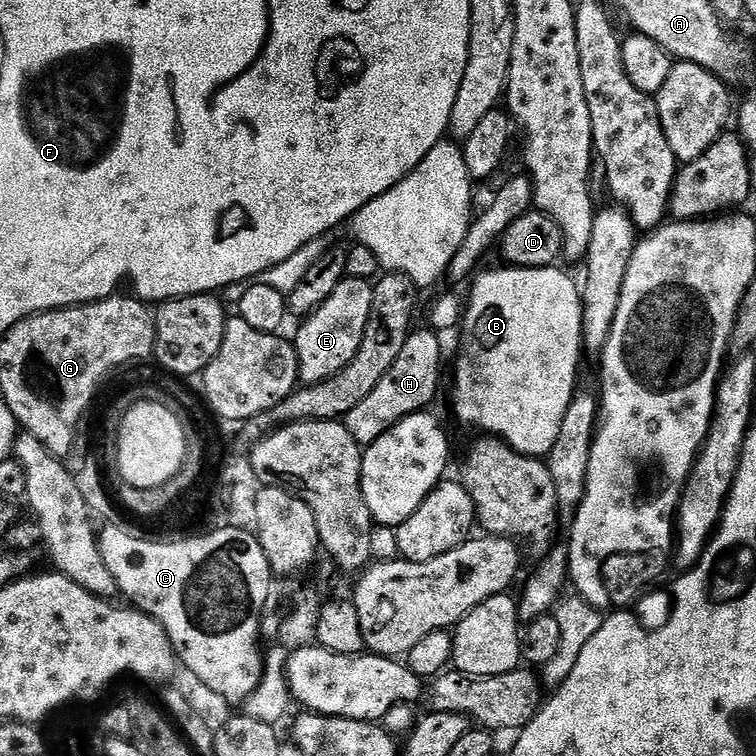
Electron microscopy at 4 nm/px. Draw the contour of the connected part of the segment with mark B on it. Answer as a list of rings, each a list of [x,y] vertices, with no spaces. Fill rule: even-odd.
[[[499,266],[489,272],[481,271],[471,281],[472,293],[468,296],[468,308],[462,312],[462,327],[459,329],[460,353],[456,356],[456,377],[452,380],[452,408],[456,416],[468,428],[481,428],[481,433],[499,437],[509,444],[515,452],[524,456],[537,458],[547,457],[558,438],[558,430],[562,430],[562,418],[572,401],[572,395],[576,393],[578,381],[576,381],[576,367],[582,357],[582,318],[584,317],[584,301],[581,289],[560,269],[560,266],[550,268],[514,268],[511,266]]]

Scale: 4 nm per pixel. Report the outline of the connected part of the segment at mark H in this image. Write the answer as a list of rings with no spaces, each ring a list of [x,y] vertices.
[[[414,330],[408,335],[406,346],[402,346],[402,354],[398,354],[394,366],[386,370],[386,375],[380,379],[378,386],[374,386],[374,391],[344,416],[342,422],[346,430],[354,434],[354,442],[361,446],[372,444],[408,415],[432,408],[432,399],[440,388],[441,337],[435,331],[427,331]]]

